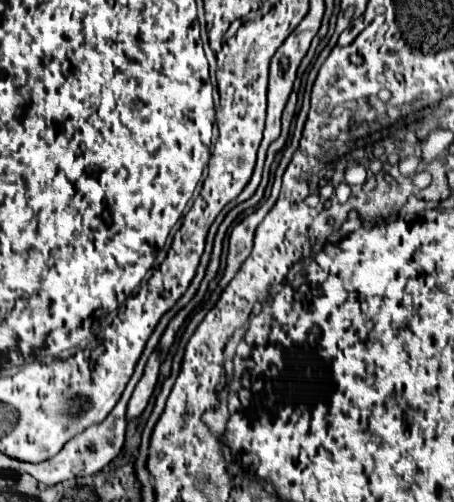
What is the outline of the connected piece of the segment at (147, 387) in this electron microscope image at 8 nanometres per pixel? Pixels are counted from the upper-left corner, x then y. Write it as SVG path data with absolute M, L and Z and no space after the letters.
M158 352L148 358L144 376L142 376L142 380L136 384L136 390L134 390L134 394L132 394L130 402L128 402L128 420L138 418L138 416L144 412L144 408L148 406L148 400L150 400L150 396L152 396L152 392L154 392L156 382L158 382L160 364L162 364L162 356L160 356Z

